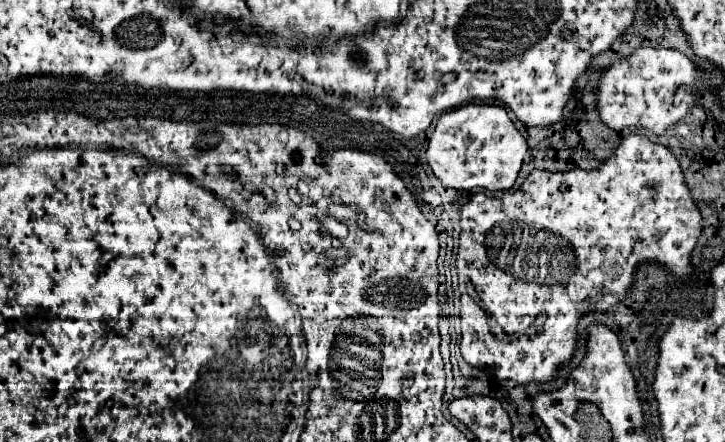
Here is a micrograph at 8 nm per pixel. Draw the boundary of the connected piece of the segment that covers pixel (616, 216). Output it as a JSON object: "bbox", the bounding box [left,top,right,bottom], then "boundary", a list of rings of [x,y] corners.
{"bbox":[457,134,703,384],"boundary":[[[629,134],[621,140],[619,148],[607,162],[597,170],[581,170],[573,168],[569,172],[545,172],[545,170],[533,170],[523,186],[519,190],[509,190],[507,194],[499,196],[485,196],[475,194],[463,208],[461,208],[461,238],[459,238],[459,252],[457,252],[457,274],[459,274],[459,290],[461,292],[461,354],[467,364],[475,368],[490,370],[498,380],[511,378],[519,384],[529,382],[547,382],[555,376],[557,368],[567,362],[573,356],[575,350],[575,334],[577,334],[577,322],[579,316],[585,312],[597,312],[597,310],[609,310],[617,302],[621,302],[631,286],[635,266],[643,260],[657,260],[665,264],[673,274],[677,276],[691,276],[691,252],[697,244],[697,238],[701,234],[703,222],[697,206],[693,204],[693,198],[689,194],[689,188],[683,180],[681,168],[677,158],[667,146],[655,144],[645,136]]]}

